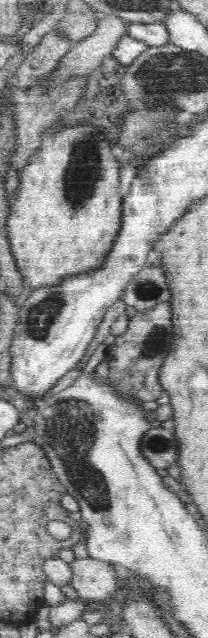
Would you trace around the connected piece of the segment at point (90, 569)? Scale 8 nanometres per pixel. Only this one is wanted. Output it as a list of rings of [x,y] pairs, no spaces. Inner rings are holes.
[[[75,559],[69,564],[72,569],[71,585],[78,598],[99,605],[114,595],[119,589],[113,565],[98,559]]]

